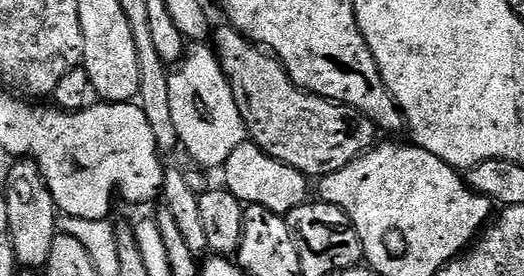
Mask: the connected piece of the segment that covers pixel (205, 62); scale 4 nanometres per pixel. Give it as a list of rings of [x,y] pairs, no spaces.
[[[193,47],[186,52],[179,67],[172,70],[169,86],[171,87],[171,115],[175,119],[175,131],[177,132],[177,140],[182,150],[186,149],[191,156],[194,157],[198,166],[204,167],[206,170],[213,171],[213,168],[224,166],[225,160],[231,155],[231,151],[235,151],[235,147],[246,144],[247,134],[245,124],[243,123],[243,115],[239,115],[239,111],[235,107],[235,95],[231,95],[231,87],[229,81],[225,78],[225,72],[221,70],[221,65],[217,61],[217,55],[209,47]]]

